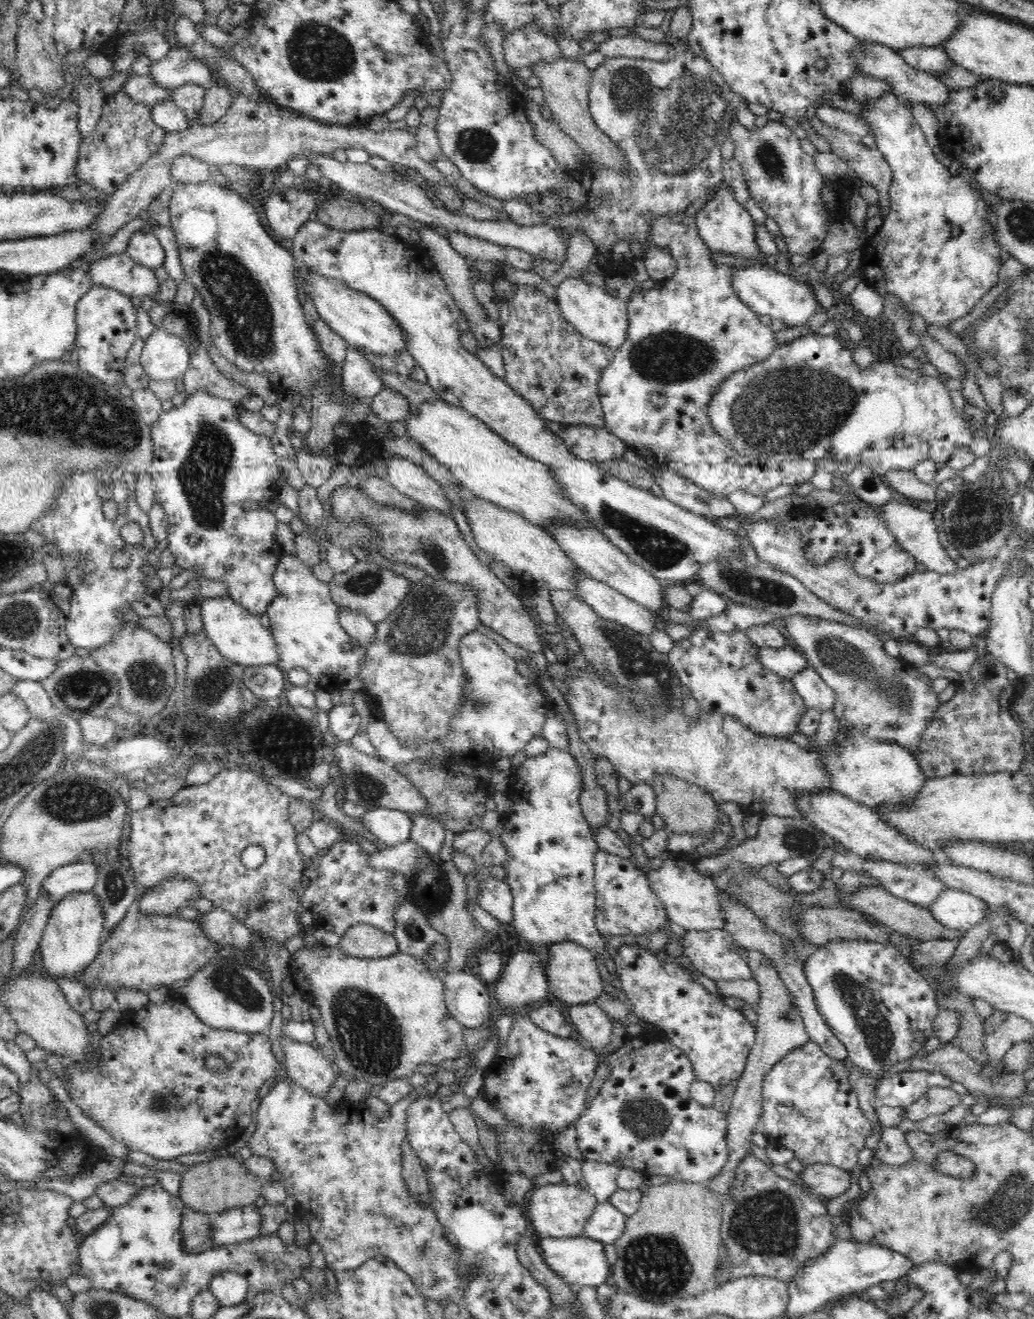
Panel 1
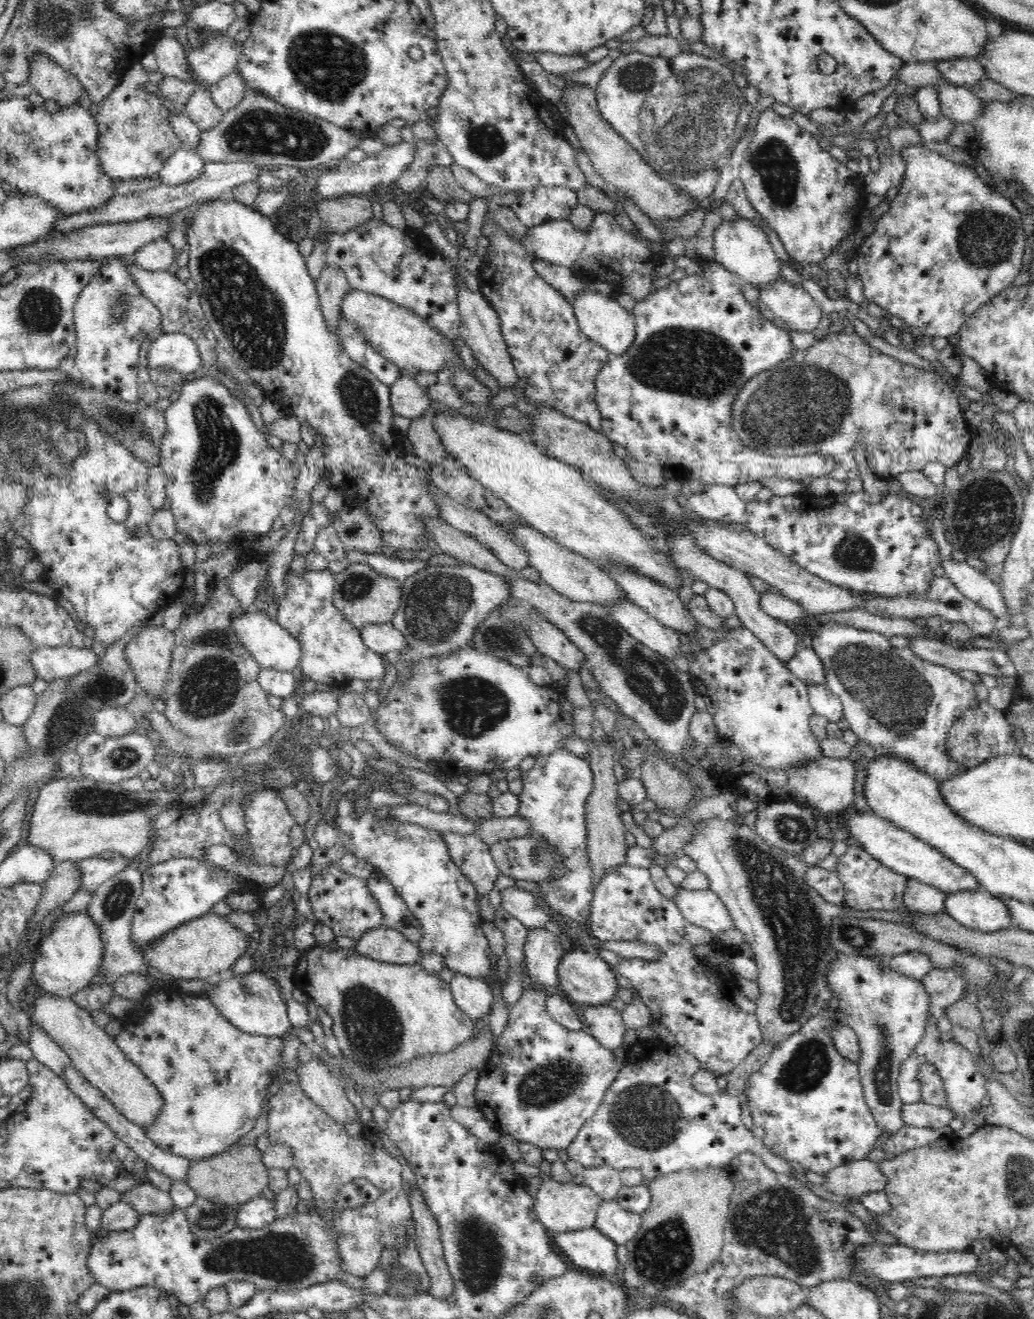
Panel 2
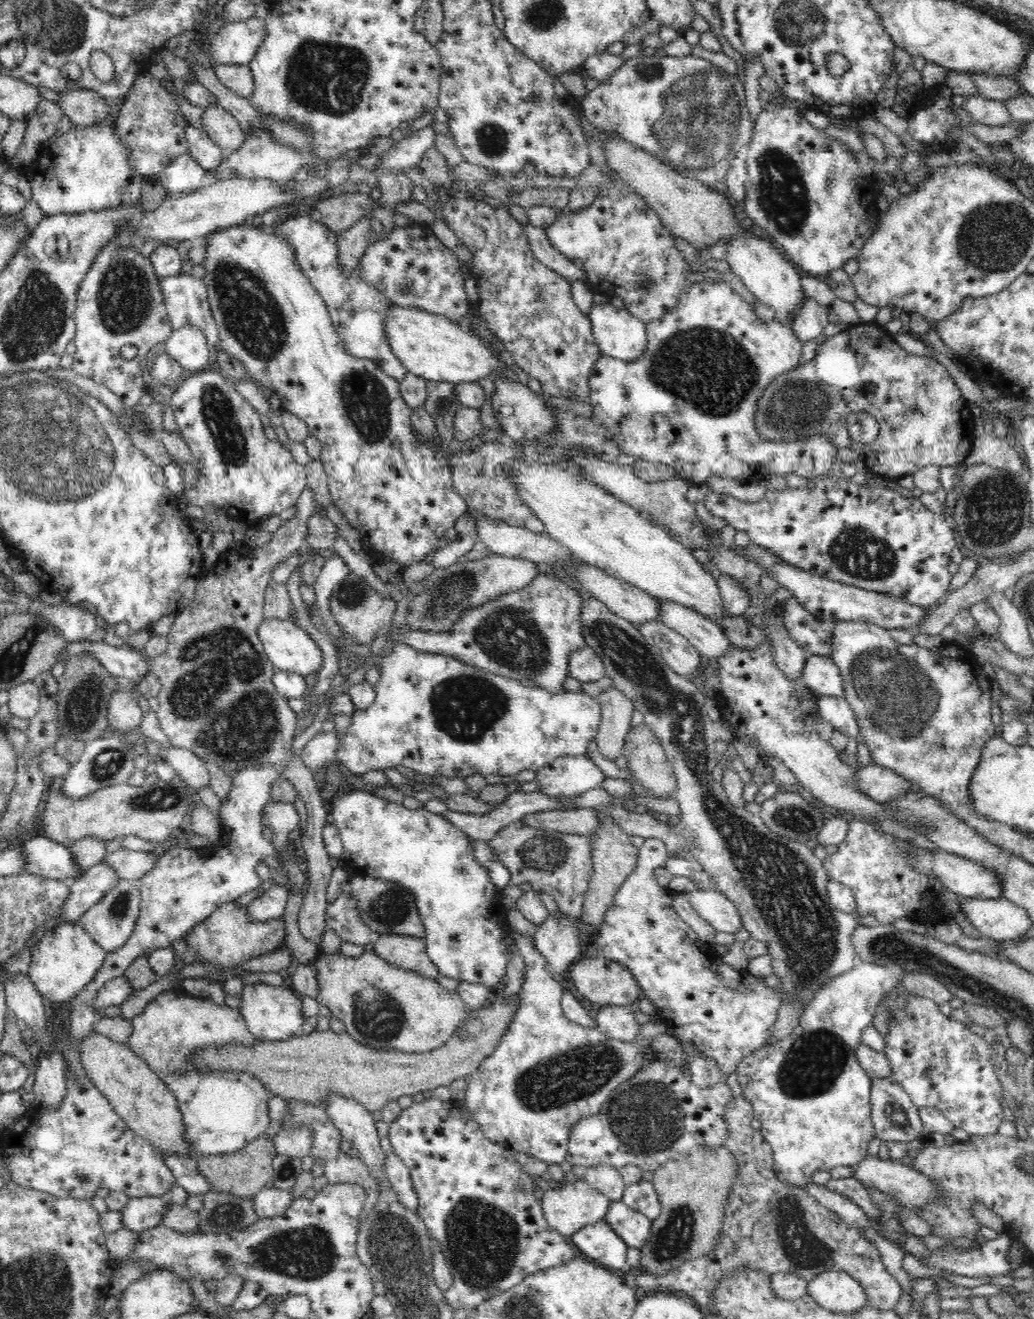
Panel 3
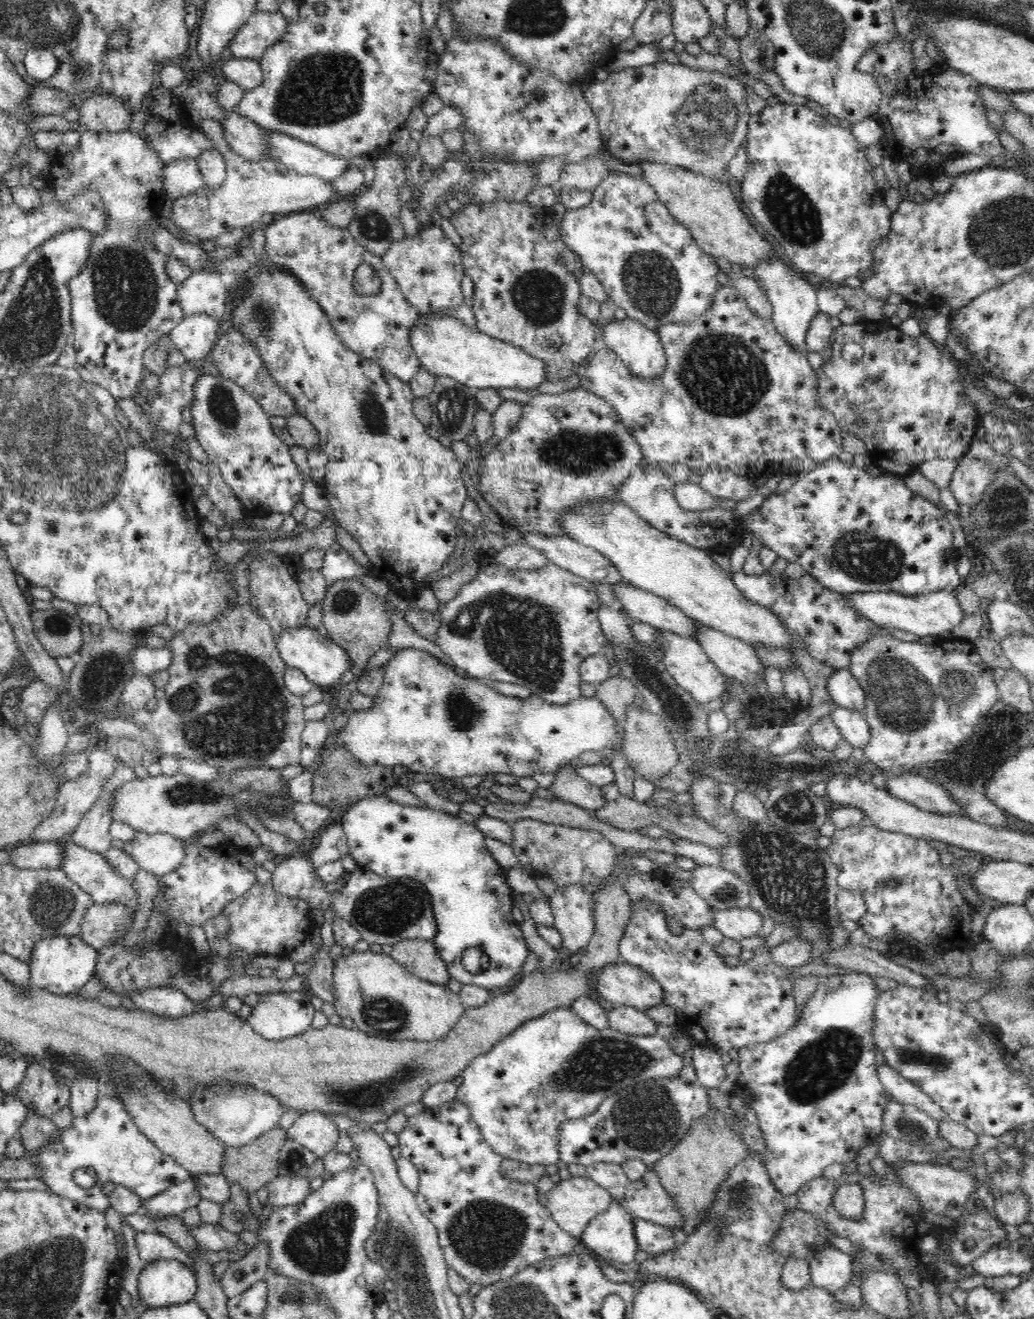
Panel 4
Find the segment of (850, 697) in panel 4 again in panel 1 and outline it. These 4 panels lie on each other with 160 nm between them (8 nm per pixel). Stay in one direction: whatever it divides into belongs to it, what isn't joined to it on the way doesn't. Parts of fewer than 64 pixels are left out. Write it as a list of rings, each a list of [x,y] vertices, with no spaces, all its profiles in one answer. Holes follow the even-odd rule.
[[[791,646],[777,649],[761,647],[758,658],[762,666],[787,679],[791,679],[797,672],[808,667],[805,655]]]

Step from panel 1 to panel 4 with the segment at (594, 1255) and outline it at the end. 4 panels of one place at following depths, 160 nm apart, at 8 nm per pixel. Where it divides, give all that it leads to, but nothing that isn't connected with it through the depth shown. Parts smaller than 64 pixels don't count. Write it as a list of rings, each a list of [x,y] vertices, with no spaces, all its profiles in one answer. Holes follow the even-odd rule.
[[[612,1200],[610,1208],[593,1218],[578,1240],[598,1258],[624,1264],[634,1262],[634,1256],[639,1249],[633,1218],[622,1202]]]

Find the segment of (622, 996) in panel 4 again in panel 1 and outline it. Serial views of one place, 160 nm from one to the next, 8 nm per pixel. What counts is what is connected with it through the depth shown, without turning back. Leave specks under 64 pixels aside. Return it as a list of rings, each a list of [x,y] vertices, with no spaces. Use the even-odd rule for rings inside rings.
[[[572,941],[552,943],[548,948],[545,972],[550,982],[549,995],[556,997],[564,1005],[594,1003],[604,992],[604,981],[596,963],[596,953]]]

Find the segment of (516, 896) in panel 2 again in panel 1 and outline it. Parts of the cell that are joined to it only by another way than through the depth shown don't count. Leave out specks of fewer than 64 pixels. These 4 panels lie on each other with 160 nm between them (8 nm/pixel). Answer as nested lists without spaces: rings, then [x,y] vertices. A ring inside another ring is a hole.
[[[488,877],[478,881],[477,898],[479,905],[502,923],[509,923],[513,917],[511,888],[502,880]]]

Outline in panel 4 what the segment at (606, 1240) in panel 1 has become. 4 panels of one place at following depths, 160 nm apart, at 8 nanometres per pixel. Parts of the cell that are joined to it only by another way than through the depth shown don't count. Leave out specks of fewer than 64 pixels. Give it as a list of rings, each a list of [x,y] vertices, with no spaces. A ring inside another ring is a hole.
[[[638,1217],[633,1218],[633,1225],[639,1250],[644,1250],[649,1255],[662,1253],[669,1256],[672,1251],[678,1249],[671,1229],[666,1226]]]

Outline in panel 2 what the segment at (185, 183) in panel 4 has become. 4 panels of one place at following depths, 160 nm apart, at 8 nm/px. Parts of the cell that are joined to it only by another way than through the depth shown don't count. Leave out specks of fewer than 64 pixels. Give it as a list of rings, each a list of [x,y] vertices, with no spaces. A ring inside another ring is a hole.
[[[182,148],[166,159],[158,172],[160,182],[168,186],[192,182],[202,174],[206,163],[195,151]]]

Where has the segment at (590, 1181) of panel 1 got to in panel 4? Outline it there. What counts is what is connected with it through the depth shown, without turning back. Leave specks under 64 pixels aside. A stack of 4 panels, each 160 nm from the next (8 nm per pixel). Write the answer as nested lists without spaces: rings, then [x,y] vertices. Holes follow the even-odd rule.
[[[597,1162],[587,1167],[587,1176],[598,1186],[605,1188],[613,1196],[613,1200],[623,1202],[629,1179],[623,1171],[622,1165]]]

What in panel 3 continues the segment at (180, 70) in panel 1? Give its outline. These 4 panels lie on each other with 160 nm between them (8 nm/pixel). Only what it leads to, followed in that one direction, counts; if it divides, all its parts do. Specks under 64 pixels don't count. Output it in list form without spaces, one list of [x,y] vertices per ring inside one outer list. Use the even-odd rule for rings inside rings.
[[[251,17],[244,22],[229,22],[220,29],[211,41],[210,51],[212,51],[212,64],[249,65],[254,55],[258,52],[258,48],[261,48],[264,40],[266,40],[266,20]]]

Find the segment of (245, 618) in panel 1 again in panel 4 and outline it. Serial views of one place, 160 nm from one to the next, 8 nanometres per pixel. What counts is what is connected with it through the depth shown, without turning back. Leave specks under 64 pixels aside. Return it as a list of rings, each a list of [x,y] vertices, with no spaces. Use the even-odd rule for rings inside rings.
[[[307,626],[300,628],[286,628],[276,637],[277,649],[287,667],[296,667],[301,670],[310,682],[320,687],[327,687],[341,682],[342,674],[348,669],[349,654],[331,638],[328,639],[316,629]]]

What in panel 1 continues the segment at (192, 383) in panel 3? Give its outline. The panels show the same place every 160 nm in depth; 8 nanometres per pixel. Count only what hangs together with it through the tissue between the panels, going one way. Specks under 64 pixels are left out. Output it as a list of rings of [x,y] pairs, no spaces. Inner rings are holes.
[[[196,390],[194,394],[186,396],[186,400],[180,406],[174,406],[169,411],[162,411],[158,420],[149,425],[151,428],[153,450],[153,461],[147,473],[152,477],[156,484],[155,500],[166,513],[165,518],[168,519],[168,549],[172,551],[176,559],[175,566],[179,571],[194,570],[197,576],[208,580],[221,580],[227,586],[227,596],[246,610],[249,610],[258,618],[264,618],[267,606],[277,596],[277,588],[273,583],[273,574],[277,569],[280,557],[284,554],[276,539],[276,524],[278,520],[274,512],[270,512],[264,502],[272,502],[276,500],[279,494],[279,482],[281,478],[281,470],[277,465],[277,456],[271,445],[271,440],[260,434],[254,434],[252,430],[248,430],[237,417],[237,405],[228,402],[224,398],[216,398],[212,394],[206,394],[205,390]]]

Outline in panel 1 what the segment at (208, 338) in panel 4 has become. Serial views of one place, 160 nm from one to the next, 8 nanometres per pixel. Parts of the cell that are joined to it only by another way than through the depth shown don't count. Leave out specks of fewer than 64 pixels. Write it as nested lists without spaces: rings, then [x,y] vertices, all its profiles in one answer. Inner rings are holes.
[[[159,326],[146,338],[139,361],[149,380],[184,378],[190,366],[189,348],[184,339]]]

